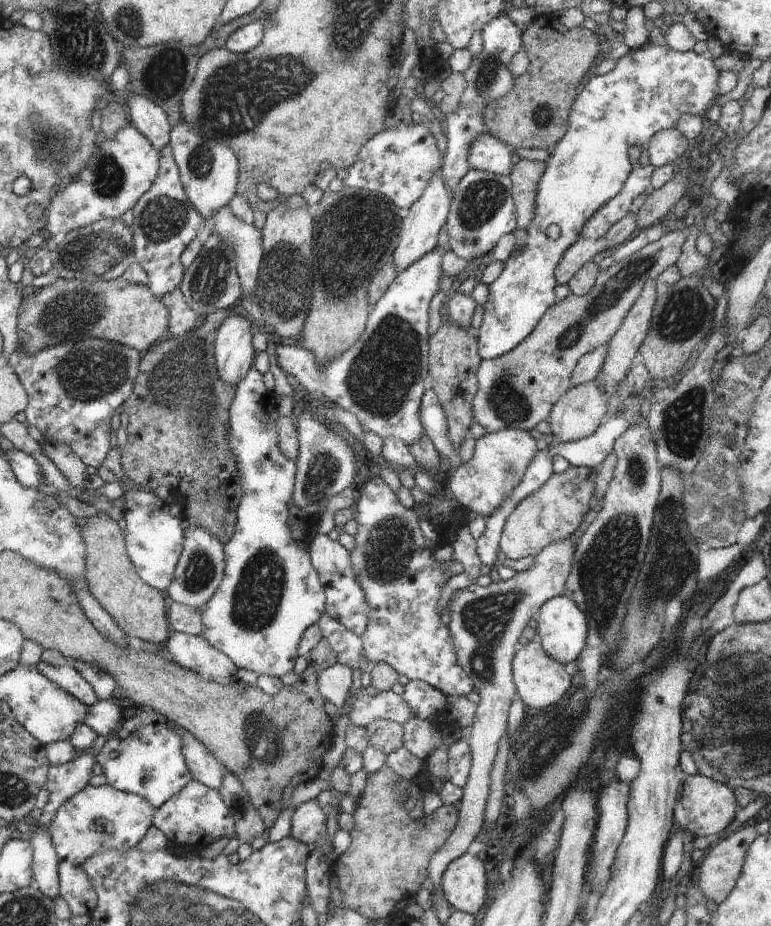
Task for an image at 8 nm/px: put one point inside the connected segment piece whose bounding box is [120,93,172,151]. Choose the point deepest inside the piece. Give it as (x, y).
(146, 117)

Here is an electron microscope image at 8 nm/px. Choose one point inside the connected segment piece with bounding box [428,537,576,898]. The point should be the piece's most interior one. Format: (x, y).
(486, 624)

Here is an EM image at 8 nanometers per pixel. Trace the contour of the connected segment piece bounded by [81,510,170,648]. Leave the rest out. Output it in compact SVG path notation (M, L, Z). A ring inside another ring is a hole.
M99 510L81 528L86 542L86 580L96 601L133 643L147 641L162 648L170 636L169 601L163 593L146 585L138 577L134 564L127 556L123 531L117 522Z

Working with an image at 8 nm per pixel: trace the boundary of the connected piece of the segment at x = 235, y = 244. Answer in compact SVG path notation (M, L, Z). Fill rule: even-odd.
M226 204L207 219L206 233L218 236L222 242L234 248L238 279L242 284L242 298L254 297L260 266L264 259L261 230L234 215Z

